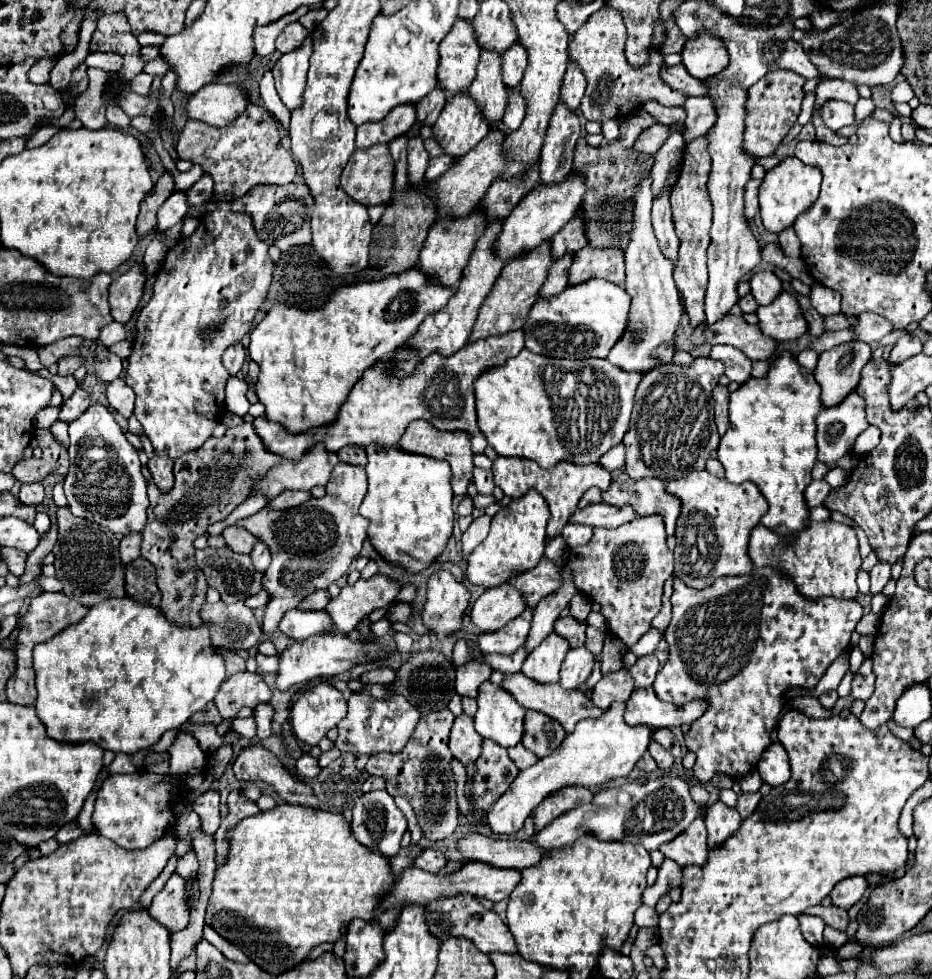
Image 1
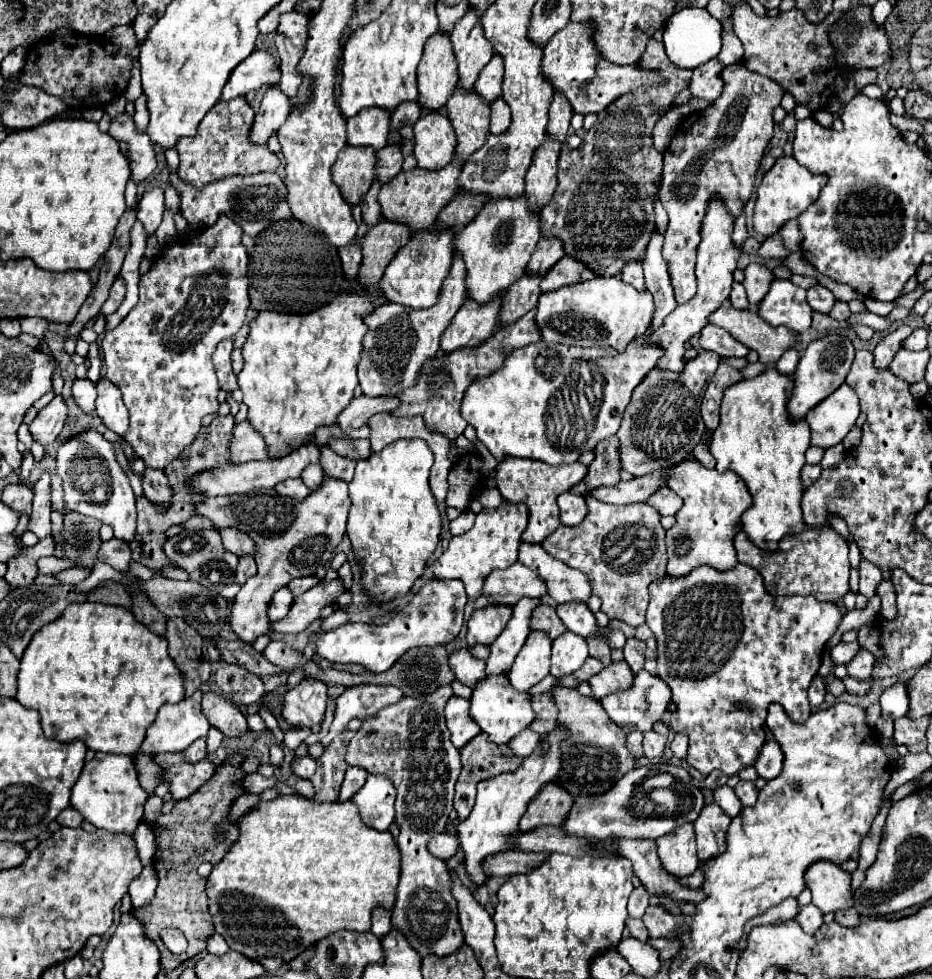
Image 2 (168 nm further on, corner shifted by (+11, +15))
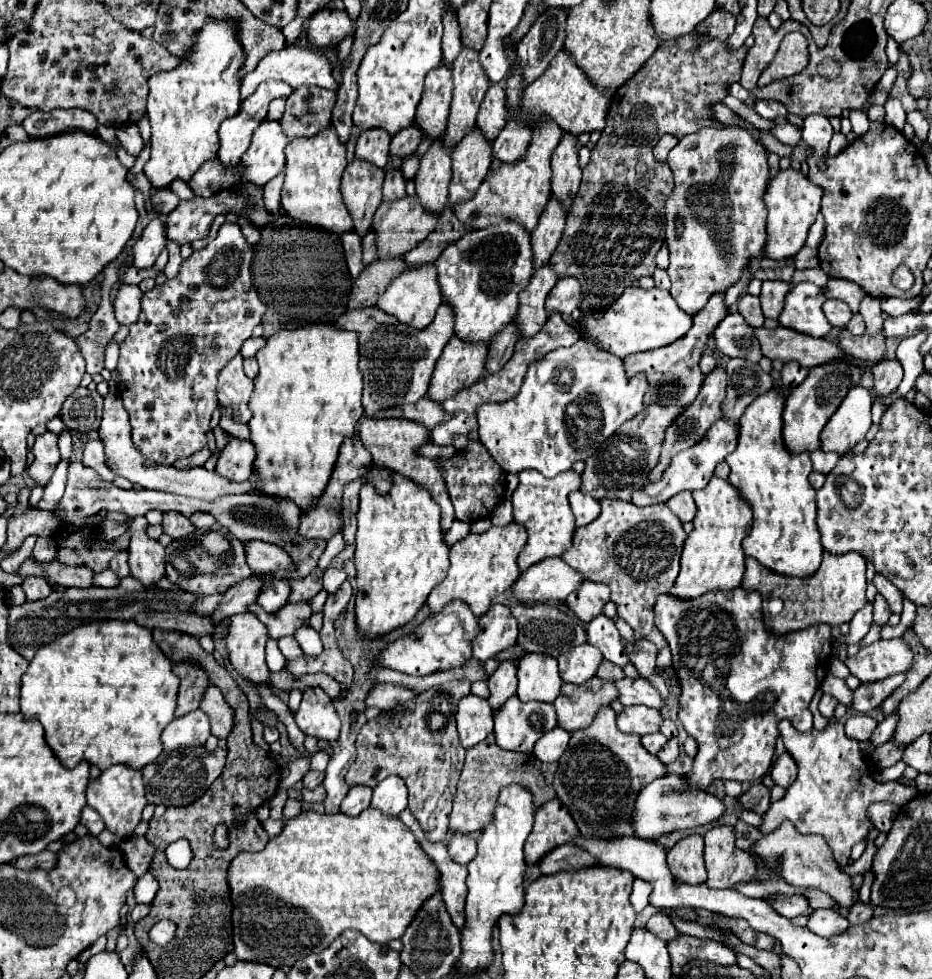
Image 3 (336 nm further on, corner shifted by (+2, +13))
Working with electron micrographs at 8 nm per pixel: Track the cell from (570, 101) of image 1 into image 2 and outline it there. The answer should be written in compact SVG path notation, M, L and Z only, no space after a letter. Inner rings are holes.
M555 93L551 107L549 107L549 125L547 125L547 133L559 141L567 139L567 131L569 131L569 121L573 117L573 109L567 103L567 97L563 97L563 93Z

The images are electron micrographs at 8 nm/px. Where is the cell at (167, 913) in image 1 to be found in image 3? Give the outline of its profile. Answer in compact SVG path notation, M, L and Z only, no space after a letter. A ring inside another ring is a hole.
M146 873L144 877L140 877L134 885L134 897L136 897L136 903L152 903L152 899L156 897L156 891L158 891L158 883L154 879L154 875Z

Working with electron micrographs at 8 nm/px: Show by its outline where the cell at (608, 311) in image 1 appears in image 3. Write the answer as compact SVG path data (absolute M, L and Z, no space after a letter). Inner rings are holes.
M628 287L628 291L624 291L624 295L620 295L620 299L616 299L612 307L608 307L608 311L588 315L588 319L584 319L584 325L590 333L592 343L622 359L626 355L670 345L676 339L684 337L692 327L692 315L678 307L670 291L662 291L658 287L648 291L640 287Z

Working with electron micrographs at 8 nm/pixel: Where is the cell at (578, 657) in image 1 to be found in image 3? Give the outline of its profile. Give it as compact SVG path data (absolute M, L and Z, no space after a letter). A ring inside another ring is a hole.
M584 643L584 645L572 647L570 651L558 657L560 677L564 683L582 685L596 675L600 661L602 661L602 655L600 651L596 651L594 645Z

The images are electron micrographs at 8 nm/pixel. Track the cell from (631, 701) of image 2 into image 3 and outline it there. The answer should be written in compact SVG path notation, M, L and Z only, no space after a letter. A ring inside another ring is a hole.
M624 707L624 711L618 715L618 729L622 733L632 735L648 735L656 733L662 723L660 711L652 711L650 707Z

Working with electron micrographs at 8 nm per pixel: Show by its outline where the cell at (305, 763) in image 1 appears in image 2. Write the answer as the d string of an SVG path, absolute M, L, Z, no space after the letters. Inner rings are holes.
M297 757L291 761L291 773L301 779L309 779L315 773L315 759L313 757Z

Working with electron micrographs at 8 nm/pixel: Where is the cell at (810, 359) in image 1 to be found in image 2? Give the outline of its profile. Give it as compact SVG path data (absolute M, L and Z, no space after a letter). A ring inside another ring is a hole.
M787 349L787 351L781 355L781 359L777 361L775 367L777 367L781 373L793 375L797 363L799 363L799 351L797 351L797 349Z

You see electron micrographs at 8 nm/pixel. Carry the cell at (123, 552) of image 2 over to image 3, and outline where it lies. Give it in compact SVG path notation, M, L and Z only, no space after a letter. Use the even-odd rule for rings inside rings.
M120 551L120 553L112 559L110 569L112 569L118 577L128 577L128 575L130 575L130 567L128 567L128 553L126 553L126 551Z

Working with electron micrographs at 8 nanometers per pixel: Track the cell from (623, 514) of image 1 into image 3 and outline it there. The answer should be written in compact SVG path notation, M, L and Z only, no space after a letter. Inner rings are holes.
M720 419L716 421L708 433L704 435L704 439L700 443L696 443L696 447L690 447L688 451L682 451L678 453L670 467L664 471L662 479L656 481L656 483L648 483L646 487L634 491L632 495L632 503L638 505L638 507L644 507L644 505L654 505L654 503L664 503L666 499L670 499L672 495L680 493L680 491L694 491L694 489L702 489L710 477L714 475L714 467L726 459L726 455L730 455L738 445L738 423L734 421L728 421L728 419Z

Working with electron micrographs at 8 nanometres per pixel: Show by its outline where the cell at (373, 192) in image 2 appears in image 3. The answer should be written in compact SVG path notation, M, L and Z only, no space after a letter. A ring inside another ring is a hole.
M372 231L362 239L362 263L364 263L364 267L368 267L368 263L372 263L376 257L374 257L374 253L376 253L376 243L374 243L374 235L372 235Z

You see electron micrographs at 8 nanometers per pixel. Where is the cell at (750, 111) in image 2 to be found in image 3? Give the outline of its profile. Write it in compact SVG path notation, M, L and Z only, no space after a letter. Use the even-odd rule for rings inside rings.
M728 125L728 127L704 127L696 133L690 133L690 135L684 135L678 145L668 153L668 167L672 169L674 173L674 191L672 195L668 195L666 199L666 207L664 207L664 219L666 219L666 245L668 245L668 251L670 251L670 265L668 265L668 275L670 275L670 281L672 281L672 297L680 303L680 307L684 311L688 311L690 315L696 315L704 303L708 303L708 299L714 295L714 293L724 293L728 291L732 285L736 285L742 277L742 269L748 267L748 263L758 257L766 245L766 207L764 207L764 193L766 193L766 185L768 185L768 179L770 179L770 171L768 171L768 153L766 149L742 127L734 127L734 125ZM676 215L682 215L684 219L684 235L678 237L674 235L674 217Z

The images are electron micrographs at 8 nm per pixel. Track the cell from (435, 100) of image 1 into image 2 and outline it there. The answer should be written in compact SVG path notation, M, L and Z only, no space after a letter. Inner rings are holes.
M407 101L407 103L401 103L393 113L391 113L391 127L395 129L401 129L403 125L413 125L419 115L423 113L421 105L417 101Z

